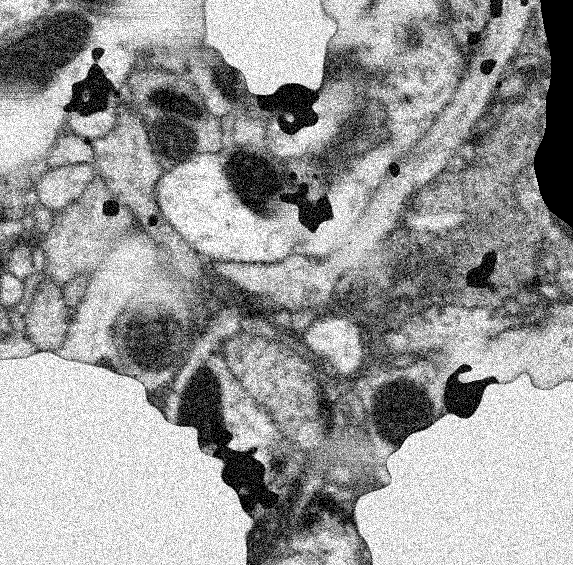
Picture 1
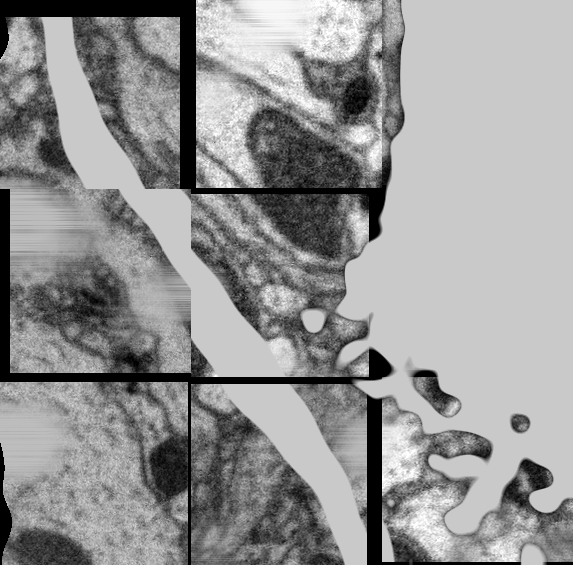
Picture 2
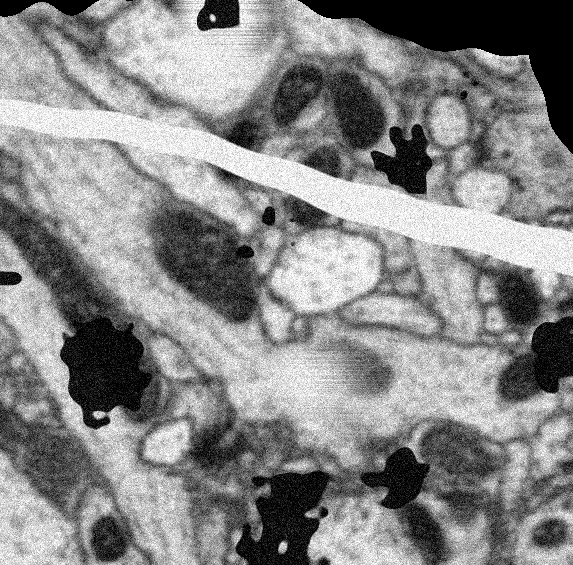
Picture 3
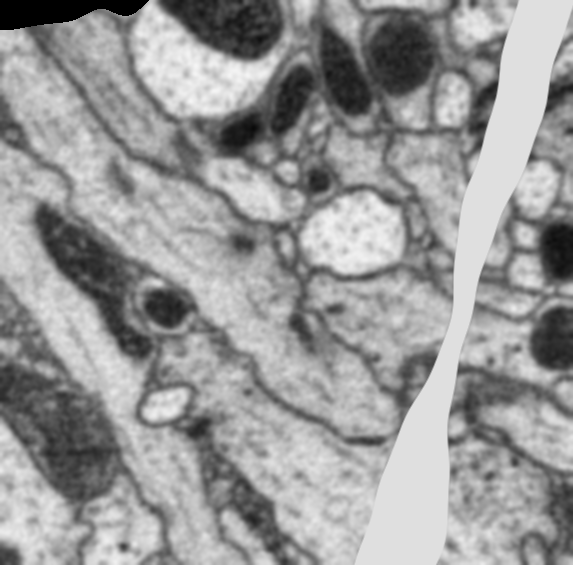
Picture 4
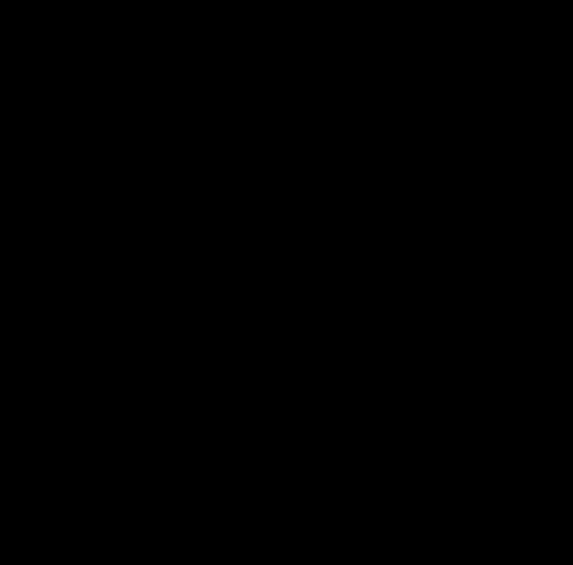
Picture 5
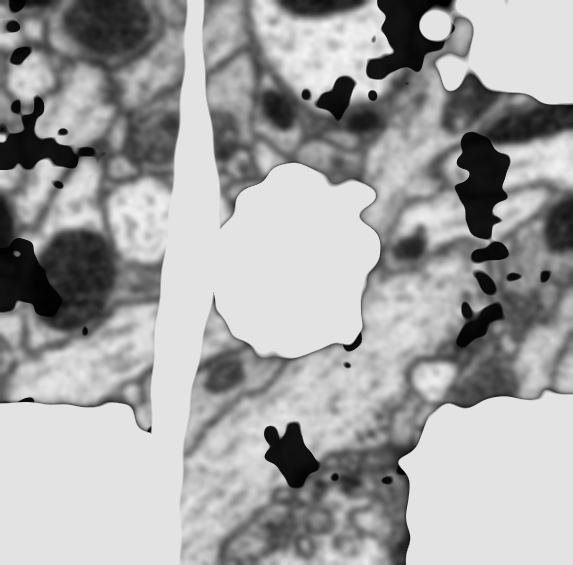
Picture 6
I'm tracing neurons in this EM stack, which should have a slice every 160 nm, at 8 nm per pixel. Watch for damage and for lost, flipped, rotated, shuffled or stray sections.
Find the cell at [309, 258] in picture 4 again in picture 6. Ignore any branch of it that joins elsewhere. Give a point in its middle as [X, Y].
[145, 217]

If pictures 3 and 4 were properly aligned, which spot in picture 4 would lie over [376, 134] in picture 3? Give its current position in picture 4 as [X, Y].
[374, 121]

